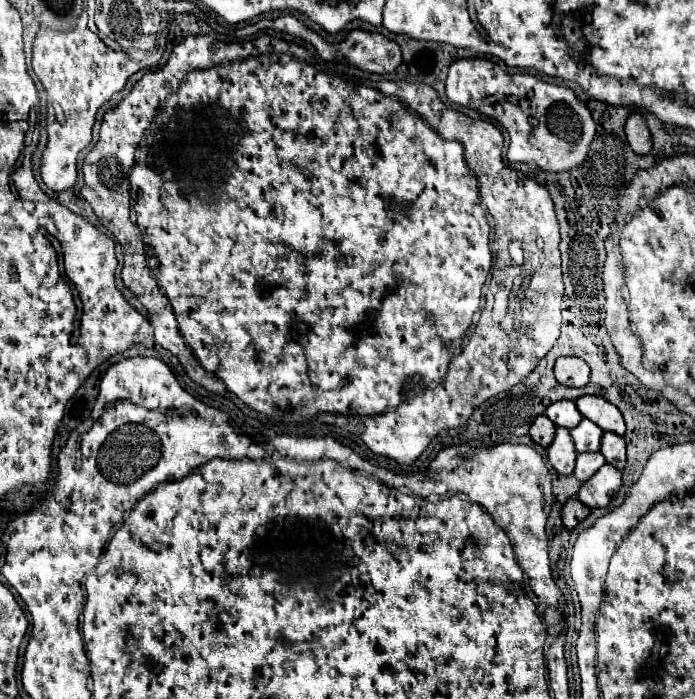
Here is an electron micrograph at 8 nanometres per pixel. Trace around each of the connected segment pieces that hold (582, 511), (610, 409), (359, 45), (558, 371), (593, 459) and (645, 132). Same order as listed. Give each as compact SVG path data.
M569 499L565 505L563 505L563 511L561 511L561 519L563 519L563 525L567 529L573 529L579 521L583 521L585 517L589 515L589 507L583 505L579 499Z
M583 395L577 399L577 409L581 411L583 417L597 423L603 431L615 431L617 435L625 433L625 423L623 423L619 409L613 403L609 403L607 399L603 399L599 395L597 397Z
M353 29L349 31L349 37L337 45L337 49L343 57L349 57L353 67L377 75L393 73L401 65L401 47L381 33Z
M559 357L555 361L555 377L567 387L585 387L589 381L589 365L579 357Z
M597 451L597 453L579 453L573 475L583 483L583 481L587 481L595 471L599 471L601 465L605 465L605 459L603 459L603 455L601 455L599 451Z
M631 113L627 117L625 133L627 133L627 141L635 153L645 155L651 151L651 133L649 133L649 127L647 127L645 119L641 117L641 113Z

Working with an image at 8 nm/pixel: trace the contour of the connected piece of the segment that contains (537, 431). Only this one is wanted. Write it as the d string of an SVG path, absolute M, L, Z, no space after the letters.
M539 415L529 429L529 435L531 435L533 443L537 443L541 447L549 447L551 439L555 437L555 425L545 415Z

